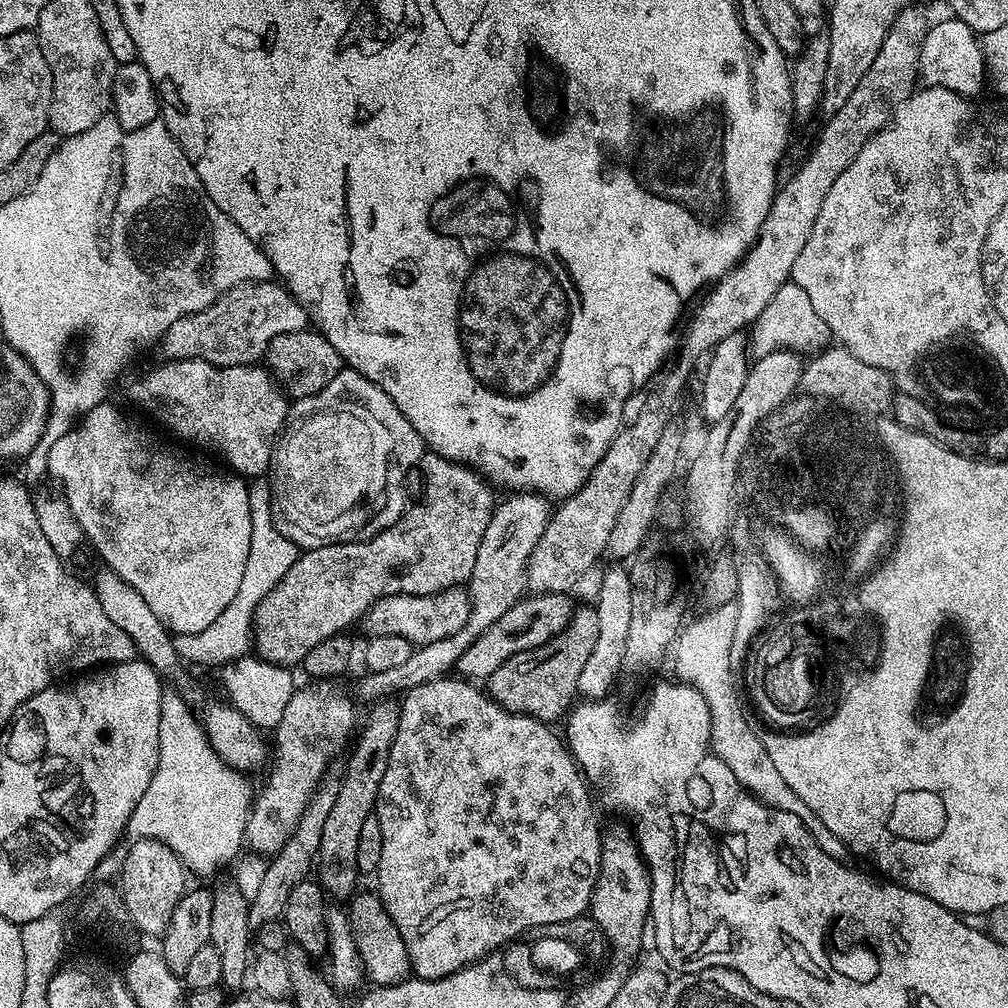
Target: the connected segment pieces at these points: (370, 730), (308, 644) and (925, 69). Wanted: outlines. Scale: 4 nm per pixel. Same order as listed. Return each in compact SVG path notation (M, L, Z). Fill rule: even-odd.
M379 699L367 710L368 721L365 724L363 721L355 737L354 747L351 749L352 757L348 760L348 770L344 774L344 781L339 781L336 790L334 810L330 810L330 818L326 818L326 826L322 826L318 880L329 897L348 898L357 891L358 838L362 838L362 826L366 823L366 818L375 813L378 790L382 786L382 777L386 775L386 765L390 762L390 750L394 746L394 734L398 734L400 705L395 699Z
M431 450L425 451L420 458L418 472L425 476L424 480L424 497L416 505L409 507L404 515L397 520L394 526L390 526L385 532L380 532L368 540L358 540L355 542L341 542L338 544L324 544L320 548L309 548L301 551L296 557L294 566L286 570L286 578L278 582L278 586L268 595L265 600L258 606L256 611L256 620L252 624L252 635L254 637L254 652L257 657L268 663L277 664L280 667L291 669L303 665L306 654L320 642L326 641L331 636L338 636L347 633L348 627L352 623L363 621L367 612L380 601L383 596L434 596L457 586L467 585L471 578L471 571L474 570L475 558L478 555L478 546L481 545L482 534L486 531L486 526L491 520L493 509L498 504L497 498L492 497L494 491L493 485L485 477L481 476L475 468L469 468L466 464L459 464L456 460L448 460L444 456L439 456L437 452Z
M955 18L940 20L929 27L920 47L920 66L918 76L925 85L945 88L957 92L959 96L969 98L983 86L986 81L984 52L980 49L977 33L966 22Z

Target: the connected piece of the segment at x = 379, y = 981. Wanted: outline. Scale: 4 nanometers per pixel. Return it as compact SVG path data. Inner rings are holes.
M357 891L351 897L352 905L346 908L348 921L352 925L352 936L356 940L356 949L360 955L360 965L364 967L364 975L376 986L400 984L413 975L410 954L406 950L406 942L402 942L402 934L398 934L398 926L394 926L394 918L386 910L375 891Z

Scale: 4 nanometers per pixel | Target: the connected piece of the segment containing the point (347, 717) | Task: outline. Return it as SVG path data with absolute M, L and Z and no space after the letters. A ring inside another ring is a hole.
M332 682L309 684L309 688L300 686L295 689L283 711L282 720L274 729L276 748L274 744L272 773L269 774L264 789L261 792L259 789L258 795L253 799L246 824L244 844L248 848L252 847L253 853L264 858L275 857L286 846L308 803L312 801L313 794L329 775L328 767L339 758L344 747L349 747L358 728L358 704L351 695L348 697L342 689L335 688L336 684Z

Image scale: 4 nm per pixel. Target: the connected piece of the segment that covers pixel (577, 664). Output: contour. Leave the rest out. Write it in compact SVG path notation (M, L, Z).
M577 607L566 628L551 640L551 646L514 654L490 674L486 679L487 695L492 697L495 704L501 704L507 712L533 716L535 720L545 722L563 721L577 699L578 677L582 675L582 669L586 667L597 639L598 614L595 607Z

